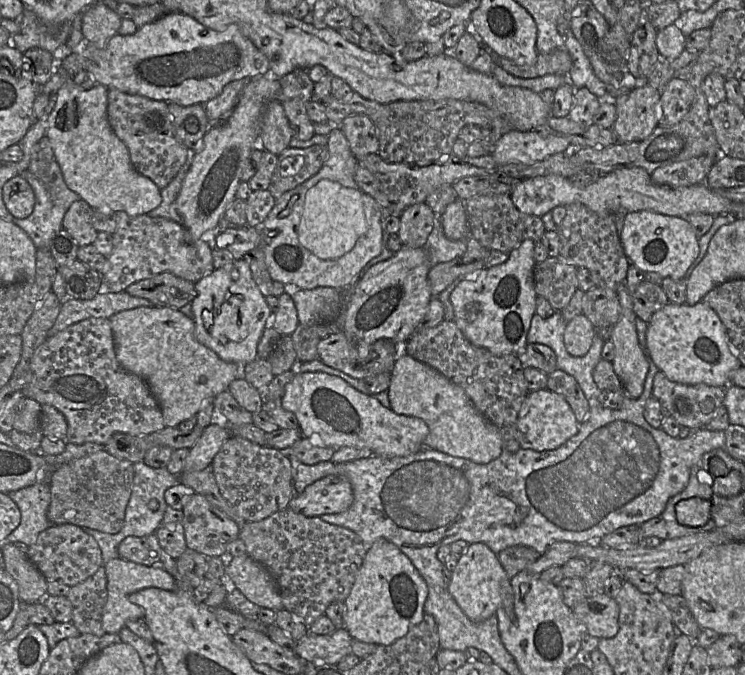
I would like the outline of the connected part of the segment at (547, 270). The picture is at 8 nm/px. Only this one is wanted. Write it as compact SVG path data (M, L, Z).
M560 254L536 262L533 270L536 294L547 299L556 311L561 311L578 289L577 269Z

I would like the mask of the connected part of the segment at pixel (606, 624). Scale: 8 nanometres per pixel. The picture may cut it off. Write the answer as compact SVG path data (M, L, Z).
M603 593L586 597L572 611L593 637L612 638L619 630L619 607L613 598Z

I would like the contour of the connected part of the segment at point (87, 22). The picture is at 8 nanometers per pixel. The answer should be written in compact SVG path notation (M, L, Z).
M102 2L87 7L81 14L81 32L87 44L104 49L108 41L118 34L120 16Z

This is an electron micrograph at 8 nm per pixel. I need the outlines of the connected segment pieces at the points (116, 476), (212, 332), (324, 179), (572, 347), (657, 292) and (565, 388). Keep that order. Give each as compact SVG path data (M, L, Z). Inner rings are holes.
M105 450L62 463L50 477L51 502L47 517L53 525L72 524L116 534L124 525L133 479L134 463L115 458Z
M242 258L220 269L215 269L211 274L196 282L195 288L197 295L191 305L197 340L214 351L220 359L237 363L241 367L257 359L257 346L272 312L253 280L248 263Z
M334 127L328 135L329 157L321 170L296 188L284 193L265 221L257 227L263 238L262 250L265 262L273 279L285 284L289 289L314 289L317 287L347 287L364 266L382 251L382 215L373 197L362 191L354 176L358 160L352 154L347 139L339 127ZM294 195L298 199L291 213L284 218L279 214Z
M579 314L567 322L563 341L567 352L575 357L584 356L593 344L595 327L584 315Z
M642 281L632 294L633 311L636 316L649 322L653 315L670 303L666 293L658 284Z
M560 369L547 374L547 389L562 395L566 399L579 423L588 419L589 403L572 375Z

